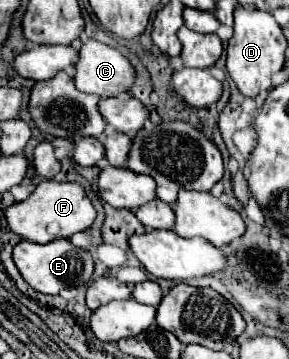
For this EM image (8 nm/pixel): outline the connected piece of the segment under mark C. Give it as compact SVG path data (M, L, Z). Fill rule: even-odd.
M88 39L82 45L80 59L76 63L76 75L74 75L78 91L96 93L100 97L120 97L122 93L130 91L130 87L134 85L134 79L136 79L136 71L132 63L118 49L94 39Z

